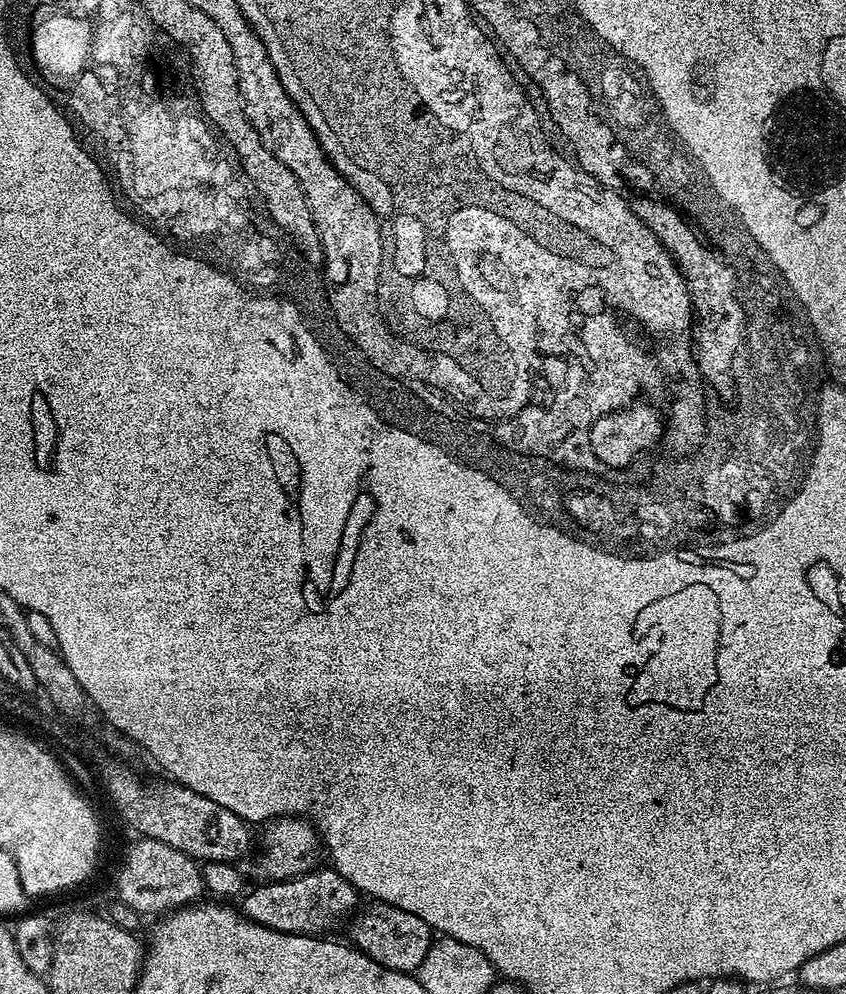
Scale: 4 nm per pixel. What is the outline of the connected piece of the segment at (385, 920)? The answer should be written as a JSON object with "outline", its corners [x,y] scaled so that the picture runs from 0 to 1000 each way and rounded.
{"outline":[[[436,908],[436,913],[420,919],[416,930],[415,949],[426,958],[433,959],[442,968],[456,972],[461,976],[491,979],[499,972],[499,964],[504,964],[504,956],[508,956],[513,939],[511,933],[494,920],[480,920],[480,915],[470,915],[470,911]]]}

